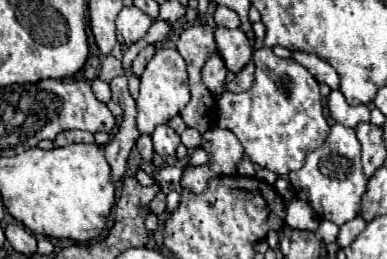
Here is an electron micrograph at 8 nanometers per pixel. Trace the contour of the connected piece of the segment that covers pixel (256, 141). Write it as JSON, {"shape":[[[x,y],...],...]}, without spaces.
{"shape":[[[270,48],[254,52],[254,84],[250,90],[234,94],[222,92],[218,98],[218,126],[234,132],[246,156],[276,174],[302,168],[308,152],[320,148],[330,132],[322,116],[320,86],[314,76],[296,60],[278,58]]]}

